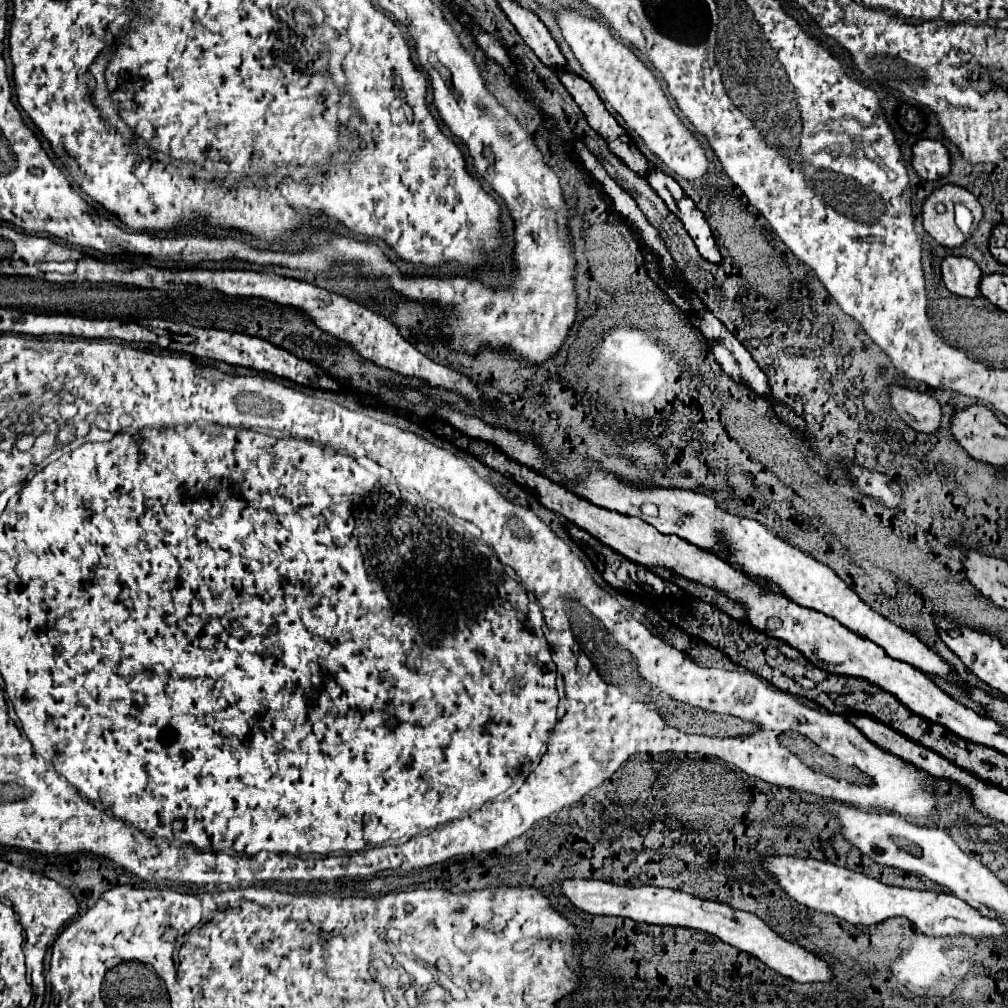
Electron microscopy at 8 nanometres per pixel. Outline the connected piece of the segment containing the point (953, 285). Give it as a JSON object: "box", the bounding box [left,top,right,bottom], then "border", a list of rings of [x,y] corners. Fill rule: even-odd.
{"box":[940,255,982,297],"border":[[[946,255],[940,263],[940,269],[942,269],[942,279],[948,291],[962,295],[962,297],[980,295],[978,283],[982,279],[982,271],[972,259]]]}

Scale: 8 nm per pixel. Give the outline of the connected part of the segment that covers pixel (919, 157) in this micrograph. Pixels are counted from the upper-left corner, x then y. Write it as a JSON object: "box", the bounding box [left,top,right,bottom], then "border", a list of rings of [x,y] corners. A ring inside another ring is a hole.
{"box":[912,139,950,181],"border":[[[920,139],[912,147],[912,167],[918,173],[918,177],[936,181],[948,175],[950,155],[940,141]]]}

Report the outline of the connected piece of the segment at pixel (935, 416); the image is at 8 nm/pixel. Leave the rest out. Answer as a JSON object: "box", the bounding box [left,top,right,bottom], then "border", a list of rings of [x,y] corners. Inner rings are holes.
{"box":[890,385,940,433],"border":[[[890,385],[890,405],[912,429],[922,433],[934,433],[940,425],[940,405],[926,393],[912,391],[908,387]]]}

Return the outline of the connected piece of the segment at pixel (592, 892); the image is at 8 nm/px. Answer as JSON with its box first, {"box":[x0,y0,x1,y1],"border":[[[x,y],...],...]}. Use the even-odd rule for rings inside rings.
{"box":[560,879,832,983],"border":[[[564,879],[560,883],[562,895],[568,897],[568,901],[578,907],[584,913],[590,915],[620,915],[620,917],[630,917],[634,921],[644,921],[644,923],[656,923],[656,925],[676,925],[676,927],[692,927],[706,931],[710,935],[716,935],[724,943],[746,951],[754,957],[758,957],[762,963],[772,967],[784,977],[790,977],[800,983],[810,983],[810,981],[832,981],[832,967],[814,955],[812,951],[800,947],[798,943],[790,943],[782,939],[776,931],[772,931],[760,917],[754,913],[738,911],[732,909],[730,905],[716,903],[716,901],[704,901],[696,899],[688,893],[680,893],[674,889],[660,889],[660,887],[622,887],[614,885],[608,881],[598,881],[598,879]]]}

